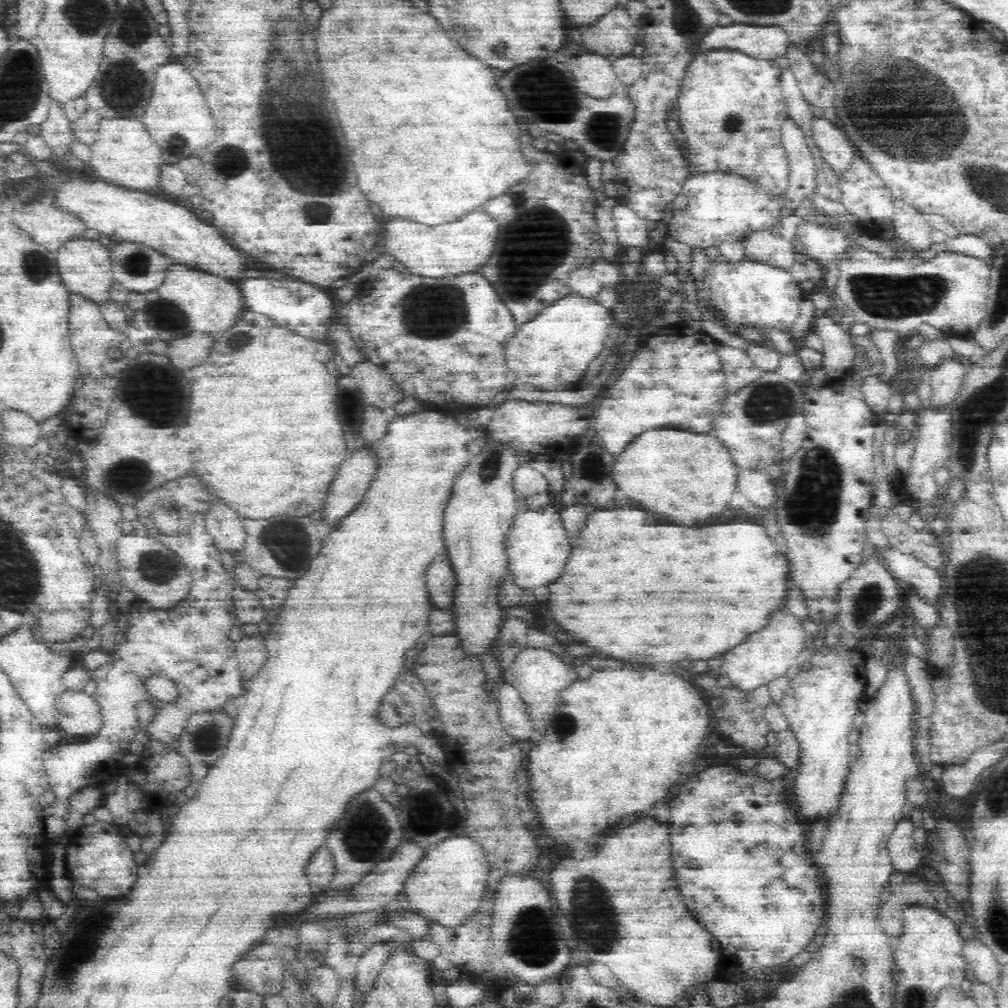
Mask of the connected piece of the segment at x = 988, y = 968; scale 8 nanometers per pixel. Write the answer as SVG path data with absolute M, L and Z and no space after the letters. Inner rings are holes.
M966 937L962 940L963 957L971 964L975 976L984 982L992 983L996 973L994 956L977 937Z

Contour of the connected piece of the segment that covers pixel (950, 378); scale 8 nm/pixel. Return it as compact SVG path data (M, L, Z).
M953 355L944 356L939 364L926 369L918 381L921 392L921 406L926 405L934 407L950 403L960 393L966 370L966 361Z

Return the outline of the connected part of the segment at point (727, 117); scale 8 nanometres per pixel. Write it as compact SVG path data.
M714 49L692 56L682 72L674 104L678 104L680 150L692 172L738 172L759 176L772 192L785 192L789 184L789 162L781 143L780 124L789 116L781 76L784 64L751 57L741 50Z

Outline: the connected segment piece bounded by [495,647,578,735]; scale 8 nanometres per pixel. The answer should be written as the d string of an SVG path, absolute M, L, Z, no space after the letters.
M526 647L523 648L512 662L496 667L495 675L499 680L513 684L526 701L526 708L529 709L530 720L533 721L534 733L540 729L540 722L552 721L552 714L558 705L557 696L570 682L578 680L576 668L553 651Z

